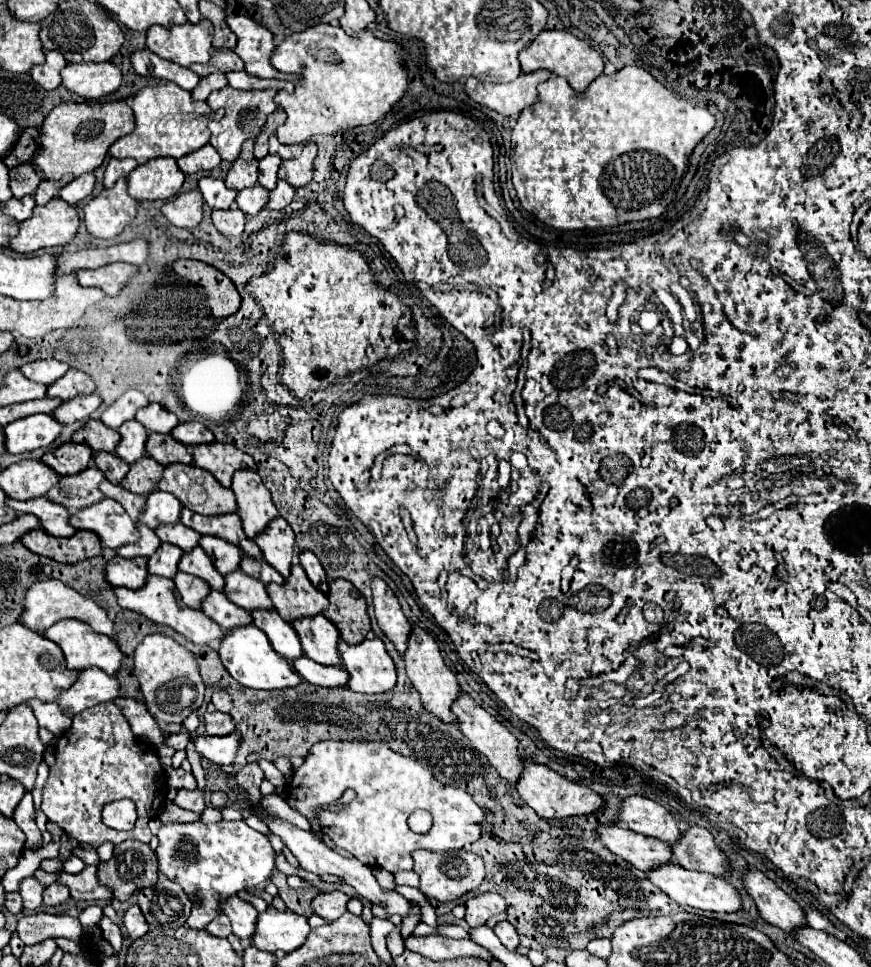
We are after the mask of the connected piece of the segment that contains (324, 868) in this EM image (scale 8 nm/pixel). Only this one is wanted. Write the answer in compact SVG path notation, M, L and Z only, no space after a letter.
M228 775L226 785L228 785L228 789L236 795L236 799L238 799L244 807L254 809L254 811L258 813L258 817L268 825L268 829L284 841L284 845L286 845L286 847L292 851L292 855L298 859L300 869L304 869L304 871L312 871L312 873L316 873L316 875L324 875L324 873L328 873L328 875L336 875L336 877L340 877L340 879L342 879L346 885L350 885L362 899L366 899L366 901L370 901L370 903L378 903L378 905L382 905L390 915L396 913L396 915L400 915L400 917L406 917L406 915L410 913L410 903L408 903L400 893L396 893L396 891L382 891L382 889L380 889L380 885L378 885L378 881L374 879L372 869L370 869L368 865L360 863L360 861L354 859L354 857L352 857L352 859L342 857L340 853L328 849L328 847L326 847L318 837L314 837L312 833L306 833L306 831L298 829L296 825L292 825L292 823L288 823L288 821L276 817L276 815L270 813L268 809L264 809L264 807L262 807L262 801L256 801L256 803L254 803L254 801L250 799L250 795L238 785L238 781L234 779L234 775Z

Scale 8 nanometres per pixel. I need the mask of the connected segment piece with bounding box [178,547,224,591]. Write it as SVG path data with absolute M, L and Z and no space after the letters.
M200 547L184 553L178 563L178 569L204 579L216 591L222 591L222 587L224 587L224 577L216 571L212 561L206 557L206 553Z

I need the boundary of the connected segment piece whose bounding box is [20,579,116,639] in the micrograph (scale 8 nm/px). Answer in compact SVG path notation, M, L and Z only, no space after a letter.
M38 581L36 585L32 585L32 589L28 589L26 597L24 597L24 613L22 613L22 623L26 627L30 627L32 631L44 631L50 625L62 621L62 619L78 619L88 623L96 633L104 633L110 639L116 637L114 633L114 623L108 619L106 611L102 607L98 607L92 599L80 595L78 591L74 591L72 587L64 585L62 581Z

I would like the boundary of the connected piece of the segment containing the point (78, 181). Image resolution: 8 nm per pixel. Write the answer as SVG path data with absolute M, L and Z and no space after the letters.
M92 173L80 175L60 189L60 199L64 199L70 205L76 205L78 201L90 197L92 189L94 189L94 175Z

